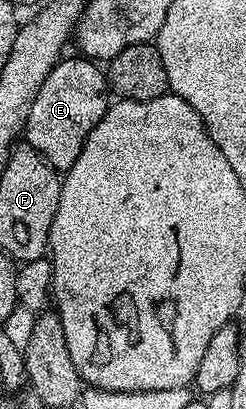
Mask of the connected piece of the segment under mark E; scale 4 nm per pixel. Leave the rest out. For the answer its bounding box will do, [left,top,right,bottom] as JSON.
[24,58,112,173]

